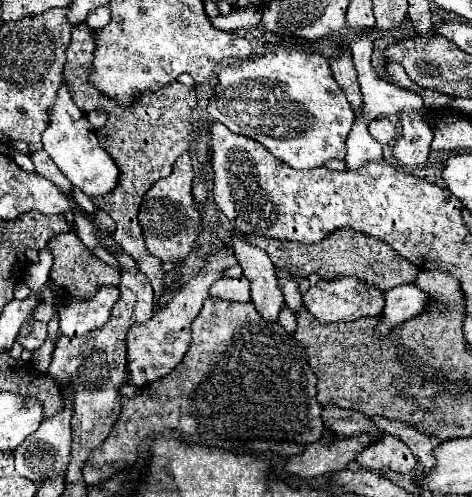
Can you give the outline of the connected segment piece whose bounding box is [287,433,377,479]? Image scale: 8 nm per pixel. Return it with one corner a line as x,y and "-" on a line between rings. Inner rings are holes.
325,433
317,443
309,443
301,455
291,457
287,461
287,471
303,479
343,471
357,457
357,453
375,441
377,439
369,433
359,433
355,437
337,437

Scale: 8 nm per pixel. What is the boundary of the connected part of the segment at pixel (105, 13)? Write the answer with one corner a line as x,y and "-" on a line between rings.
101,5
101,7
97,7
97,9
93,9
93,11
89,11
89,17
87,17
87,25
91,27
91,29
101,29
101,27
105,27
107,23
109,23
109,7
107,5

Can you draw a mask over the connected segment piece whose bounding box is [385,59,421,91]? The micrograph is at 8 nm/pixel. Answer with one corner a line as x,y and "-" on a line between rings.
385,59
385,69
387,69
387,73
397,81
397,83
401,83
403,87
407,87
407,89
413,89
413,91
417,91
417,89
421,89
421,87
417,87
417,85
413,85
411,81
409,81
409,77
407,77
407,73
401,69
401,65
397,65
397,63
393,63
393,61
389,61
389,59

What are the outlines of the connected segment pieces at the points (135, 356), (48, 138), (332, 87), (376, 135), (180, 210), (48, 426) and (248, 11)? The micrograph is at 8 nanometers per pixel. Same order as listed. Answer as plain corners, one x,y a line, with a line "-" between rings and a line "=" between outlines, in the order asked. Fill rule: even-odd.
226,248
215,255
209,255
205,261
205,267
193,277
187,285
179,287
173,299
159,311
153,313
153,317
145,323
137,323
127,333
127,383
141,387
149,381
155,381
157,377
163,377
169,373
185,355
189,341
191,341
191,323
201,311
201,303
205,301
207,289
213,281
221,277
221,273
229,267
233,267
232,249
=
65,85
57,93
57,101
51,109
49,119
51,119
49,127
43,131
43,149
61,169
61,173
89,197
113,191
119,181
119,167
115,165
113,157
99,145
95,131
87,121
87,115
77,109
=
275,49
255,59
235,61
217,71
217,85
207,105
213,121
223,123
231,133
259,141
271,155
293,169
313,169
325,165
329,159
345,159
345,141
355,121
355,113
333,79
329,61
319,53
305,53
297,49
=
377,119
377,121
369,123
369,133
381,145
391,145
395,139
395,125
389,119
=
185,153
175,161
173,173
157,181
143,197
143,203
139,209
139,223
143,229
145,245
149,253
159,257
161,261
185,259
193,251
197,237
203,231
201,211
193,205
193,195
191,195
193,177
195,177
193,163
191,163
191,157
=
63,393
63,409
55,413
53,417
45,417
41,421
41,427
29,435
15,451
15,469
19,475
35,481
45,481
45,477
57,477
67,473
69,457
71,457
71,415
73,415
73,397
69,393
=
245,7
245,9
233,9
229,15
217,15
211,21
211,25
215,29
221,29
221,31
237,31
237,29
251,29
251,27
257,27
259,21
261,21
261,15
263,11
259,7

